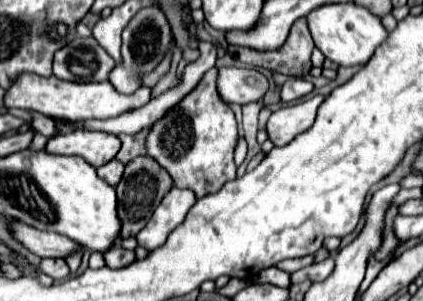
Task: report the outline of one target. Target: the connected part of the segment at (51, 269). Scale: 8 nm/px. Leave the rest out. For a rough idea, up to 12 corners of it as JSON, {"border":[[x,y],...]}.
{"border":[[43,259],[39,269],[55,281],[69,277],[63,259]]}

